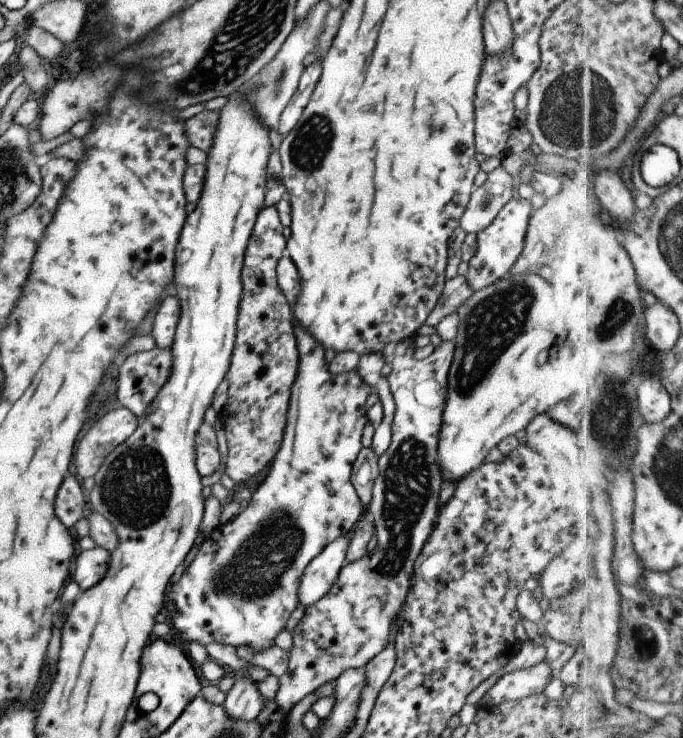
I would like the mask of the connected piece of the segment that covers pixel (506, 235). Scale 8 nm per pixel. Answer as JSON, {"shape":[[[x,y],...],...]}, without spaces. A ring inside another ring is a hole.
{"shape":[[[513,196],[510,202],[498,212],[498,216],[494,218],[492,224],[477,232],[476,254],[469,260],[469,269],[465,275],[468,288],[472,288],[472,292],[482,290],[509,274],[509,270],[518,260],[524,248],[531,212],[530,200]]]}

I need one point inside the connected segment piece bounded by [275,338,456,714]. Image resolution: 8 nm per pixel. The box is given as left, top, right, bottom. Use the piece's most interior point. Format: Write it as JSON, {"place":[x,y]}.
{"place":[345,629]}

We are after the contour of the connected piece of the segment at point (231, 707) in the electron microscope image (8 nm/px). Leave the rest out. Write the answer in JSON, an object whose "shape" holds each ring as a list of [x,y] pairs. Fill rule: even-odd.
{"shape":[[[242,677],[235,681],[223,703],[226,714],[232,720],[255,720],[262,712],[264,696],[260,693],[256,680]]]}

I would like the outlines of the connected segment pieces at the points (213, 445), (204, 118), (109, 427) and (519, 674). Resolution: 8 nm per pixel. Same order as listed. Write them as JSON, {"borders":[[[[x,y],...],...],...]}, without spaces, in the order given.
{"borders":[[[[202,422],[198,428],[194,450],[196,451],[196,470],[201,477],[210,476],[220,468],[220,452],[216,441],[217,426]]],[[[220,109],[215,111],[202,111],[195,116],[184,121],[186,129],[186,138],[190,146],[200,148],[203,152],[208,153],[212,148],[212,138],[218,126],[220,118]]],[[[116,406],[106,412],[82,436],[74,452],[74,470],[80,480],[94,476],[106,456],[122,444],[138,426],[137,416],[128,408]]],[[[546,659],[528,670],[506,673],[486,690],[479,700],[479,707],[496,707],[506,701],[518,701],[540,694],[553,677],[555,674]]]]}

